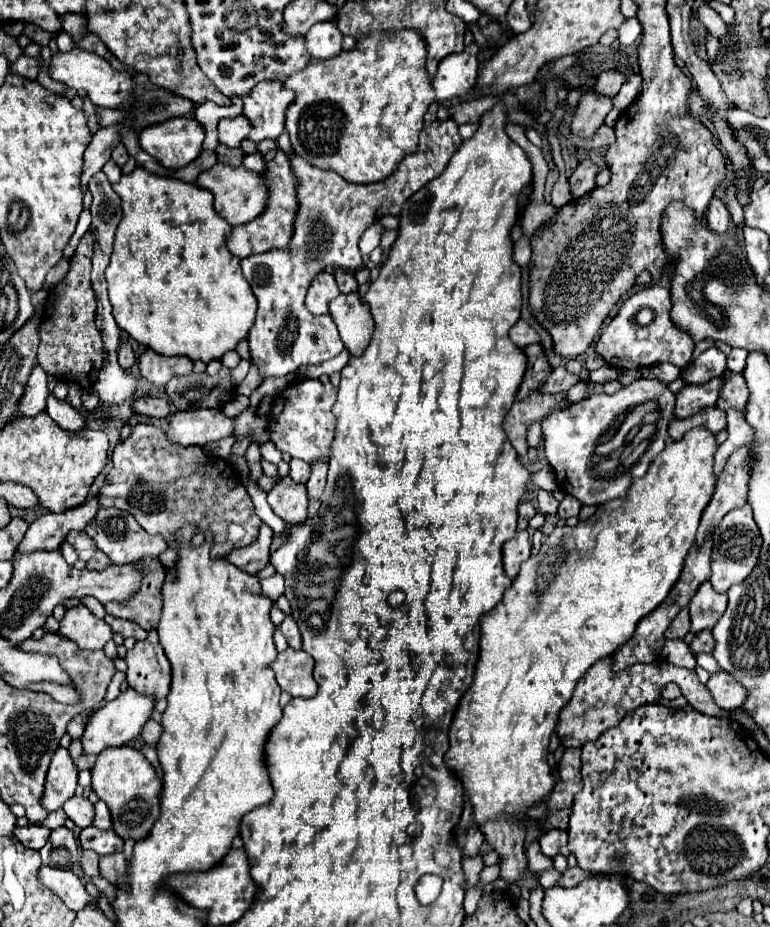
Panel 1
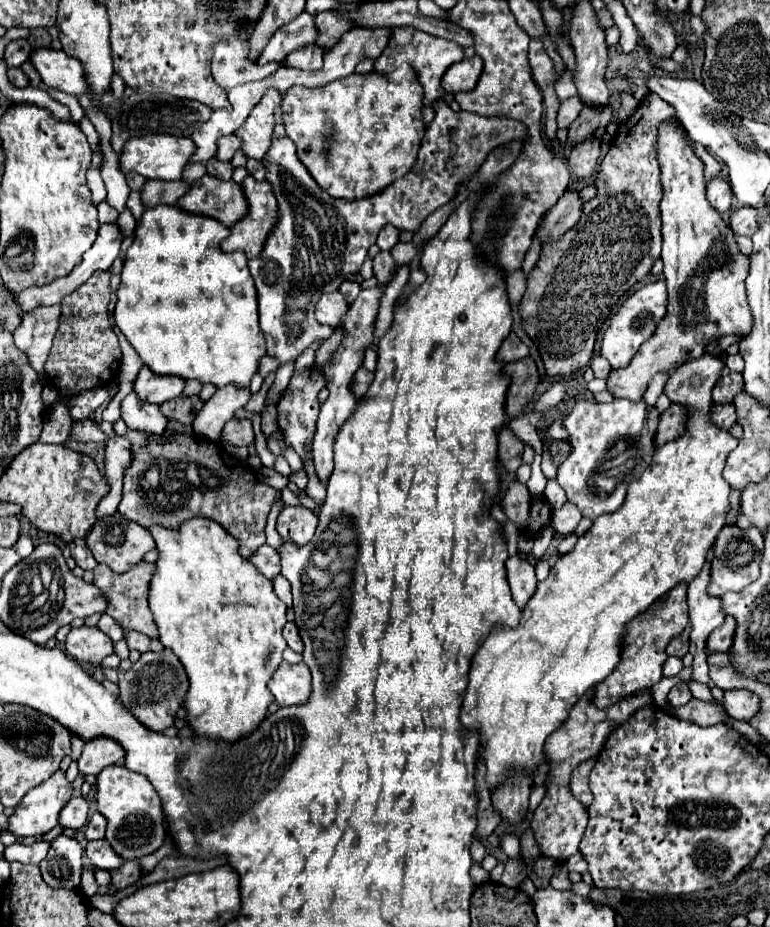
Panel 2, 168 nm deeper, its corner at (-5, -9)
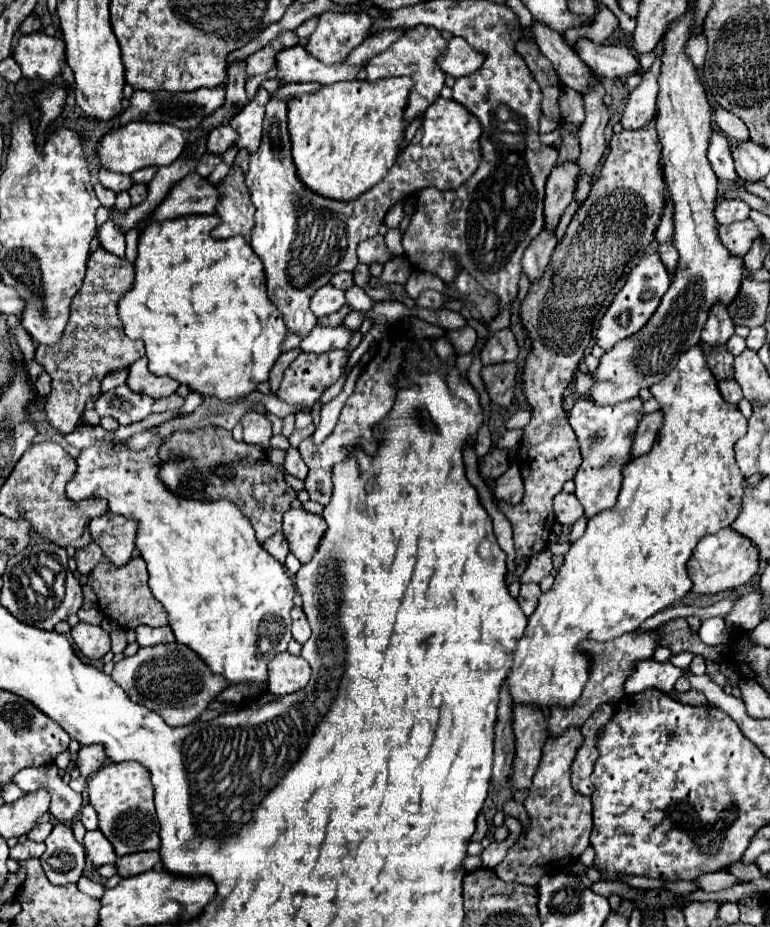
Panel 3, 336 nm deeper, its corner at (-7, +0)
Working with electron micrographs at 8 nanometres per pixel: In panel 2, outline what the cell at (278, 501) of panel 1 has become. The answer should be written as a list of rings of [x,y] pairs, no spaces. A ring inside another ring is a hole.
[[[285,506],[277,518],[277,532],[283,538],[295,540],[299,546],[307,544],[317,528],[317,516],[305,506]]]

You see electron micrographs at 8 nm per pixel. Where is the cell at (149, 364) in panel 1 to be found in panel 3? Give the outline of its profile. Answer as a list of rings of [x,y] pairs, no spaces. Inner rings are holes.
[[[141,357],[139,361],[135,361],[129,367],[127,387],[135,393],[143,393],[143,395],[149,395],[153,399],[161,399],[161,397],[173,395],[177,391],[179,383],[171,377],[157,377],[153,373],[149,373],[147,357]]]

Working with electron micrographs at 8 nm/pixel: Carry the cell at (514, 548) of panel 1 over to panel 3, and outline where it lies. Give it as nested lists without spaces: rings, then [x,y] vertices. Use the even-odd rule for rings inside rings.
[[[527,583],[527,585],[521,585],[521,593],[519,593],[519,607],[523,609],[523,613],[529,617],[533,611],[535,611],[535,605],[537,605],[537,599],[541,595],[541,589],[539,585],[535,583]]]

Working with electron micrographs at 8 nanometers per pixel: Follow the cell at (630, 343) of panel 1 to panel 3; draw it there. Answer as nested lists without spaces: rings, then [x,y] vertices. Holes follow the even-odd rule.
[[[647,253],[643,255],[637,265],[631,269],[627,283],[623,285],[623,289],[613,297],[611,307],[607,309],[607,313],[601,319],[601,325],[597,329],[597,345],[601,349],[611,349],[617,341],[623,341],[625,337],[629,337],[631,333],[637,333],[647,321],[649,317],[655,313],[655,309],[661,303],[661,297],[665,295],[665,291],[669,289],[671,279],[667,275],[667,269],[663,267],[661,259],[657,253]]]

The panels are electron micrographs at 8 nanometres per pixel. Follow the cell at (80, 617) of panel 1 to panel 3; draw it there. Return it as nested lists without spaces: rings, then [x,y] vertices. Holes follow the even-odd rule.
[[[79,623],[77,627],[73,627],[71,637],[79,647],[79,651],[89,659],[101,659],[111,649],[109,633],[97,625]]]

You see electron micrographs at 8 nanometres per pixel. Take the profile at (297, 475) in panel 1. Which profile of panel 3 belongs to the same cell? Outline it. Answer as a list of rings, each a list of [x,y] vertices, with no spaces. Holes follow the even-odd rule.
[[[289,447],[287,453],[285,453],[285,463],[283,463],[285,471],[293,477],[299,477],[299,479],[305,479],[307,477],[307,465],[305,461],[301,459],[299,451],[295,447]]]

